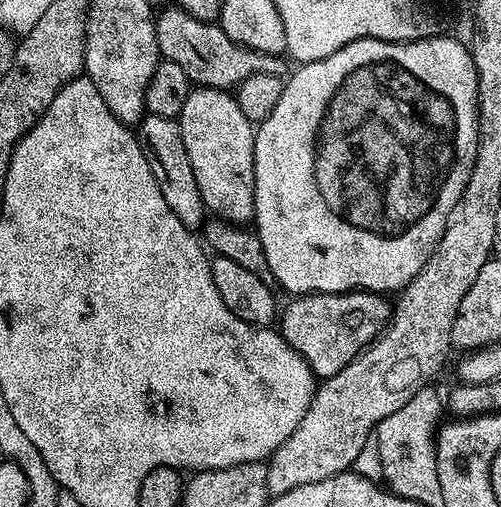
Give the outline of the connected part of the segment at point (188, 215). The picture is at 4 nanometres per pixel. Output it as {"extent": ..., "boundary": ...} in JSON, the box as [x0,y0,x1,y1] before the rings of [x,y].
{"extent":[137,113,205,231],"boundary":[[[146,113],[137,127],[137,137],[140,148],[145,152],[145,160],[149,160],[149,168],[153,168],[157,188],[161,188],[161,196],[165,196],[170,210],[177,215],[177,220],[181,220],[181,224],[185,224],[185,228],[198,231],[205,221],[205,207],[201,200],[201,192],[197,188],[197,176],[193,176],[193,164],[189,164],[189,152],[185,152],[185,140],[181,140],[181,128],[178,121],[174,118]]]}

